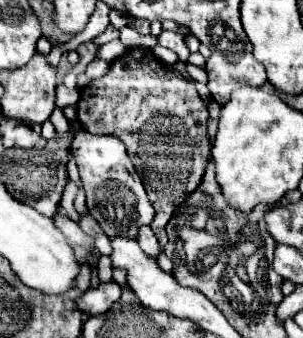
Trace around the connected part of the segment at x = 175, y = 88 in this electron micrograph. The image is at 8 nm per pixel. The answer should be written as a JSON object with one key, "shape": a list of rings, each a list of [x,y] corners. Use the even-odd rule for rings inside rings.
{"shape":[[[131,47],[111,63],[105,77],[93,79],[81,89],[77,121],[93,135],[115,135],[125,143],[127,155],[141,175],[149,201],[155,207],[151,229],[161,247],[167,243],[167,221],[175,207],[197,189],[211,159],[207,119],[209,111],[197,89],[177,71],[169,71],[149,49],[143,47]],[[157,155],[163,161],[151,161]]]}

